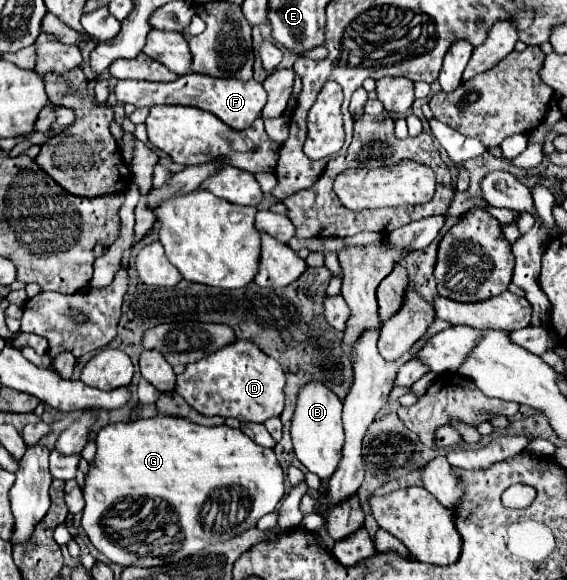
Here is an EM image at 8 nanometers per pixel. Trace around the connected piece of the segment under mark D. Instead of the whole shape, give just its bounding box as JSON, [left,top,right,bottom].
[175,340,285,422]

